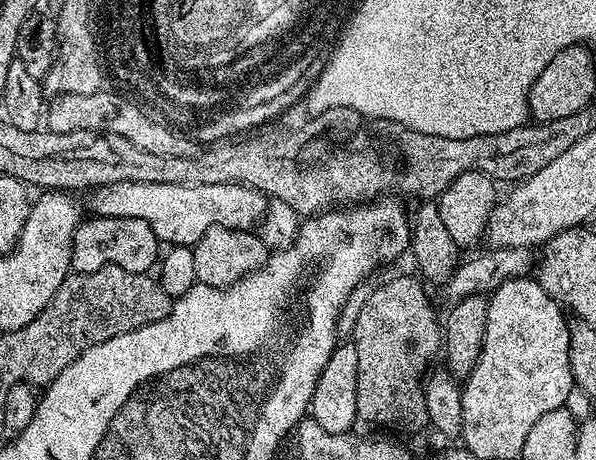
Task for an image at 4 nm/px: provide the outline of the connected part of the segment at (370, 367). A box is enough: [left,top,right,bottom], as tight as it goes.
[350,276,442,434]

